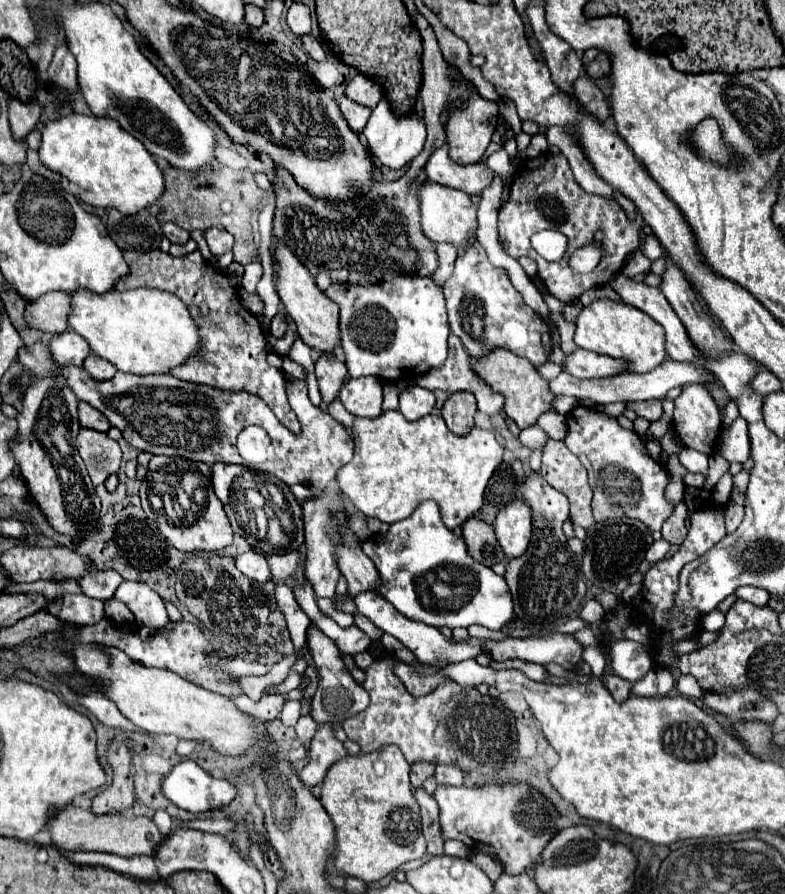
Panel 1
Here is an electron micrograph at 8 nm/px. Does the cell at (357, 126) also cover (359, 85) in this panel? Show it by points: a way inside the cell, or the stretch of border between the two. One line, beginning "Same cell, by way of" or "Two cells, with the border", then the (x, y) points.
Two cells, with the border (344, 96), (346, 98), (349, 98), (349, 101), (356, 102), (356, 104), (360, 106), (365, 106), (366, 108), (369, 108), (371, 111)

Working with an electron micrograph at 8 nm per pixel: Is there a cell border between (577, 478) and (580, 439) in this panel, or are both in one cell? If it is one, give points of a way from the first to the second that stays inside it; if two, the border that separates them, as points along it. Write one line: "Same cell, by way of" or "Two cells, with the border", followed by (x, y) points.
Two cells, with the border (564, 441), (568, 450), (580, 459), (580, 462), (582, 462), (587, 470), (589, 483), (593, 490), (591, 507), (595, 523)

